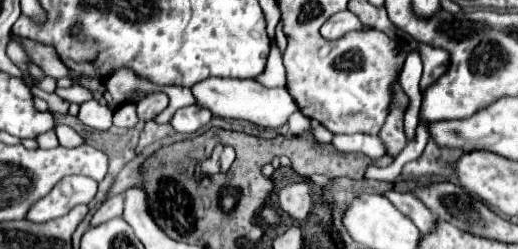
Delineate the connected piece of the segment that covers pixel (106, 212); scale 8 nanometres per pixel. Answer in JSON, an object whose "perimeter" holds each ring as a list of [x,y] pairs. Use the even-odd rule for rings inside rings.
{"perimeter":[[[113,196],[111,200],[105,200],[103,206],[93,214],[89,226],[91,228],[93,226],[99,226],[99,224],[103,224],[103,222],[107,222],[111,218],[121,216],[121,214],[123,214],[123,196]]]}

